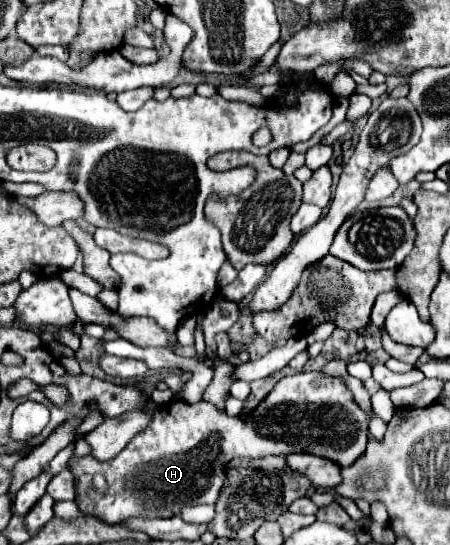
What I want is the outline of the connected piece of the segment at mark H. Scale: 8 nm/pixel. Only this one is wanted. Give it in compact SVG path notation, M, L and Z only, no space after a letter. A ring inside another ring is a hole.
M298 372L282 378L246 420L232 418L210 402L168 402L158 408L148 428L138 432L138 436L134 436L134 440L130 440L130 444L116 458L106 462L88 458L88 464L92 464L90 468L78 468L72 472L76 480L76 504L82 514L96 516L112 526L128 518L172 518L178 516L184 506L214 504L226 480L226 464L234 458L308 452L334 460L338 466L350 466L366 450L370 416L370 412L358 406L344 378L328 376L324 372ZM96 474L100 474L106 484L92 484Z

